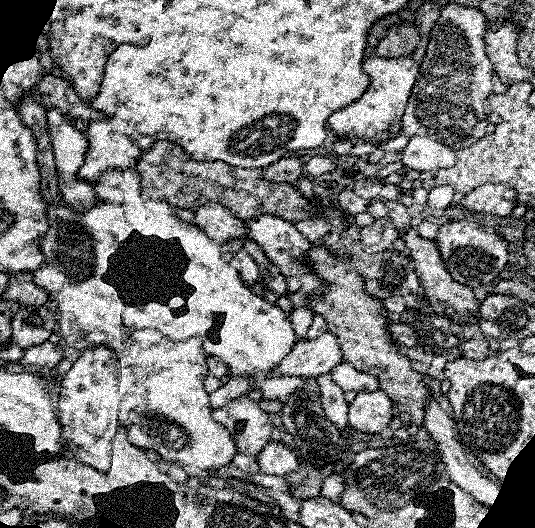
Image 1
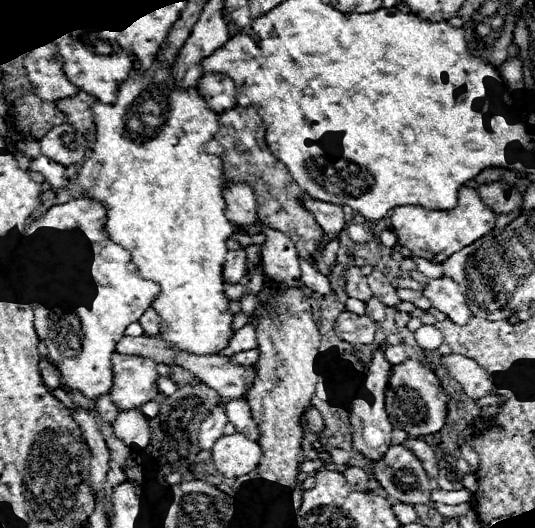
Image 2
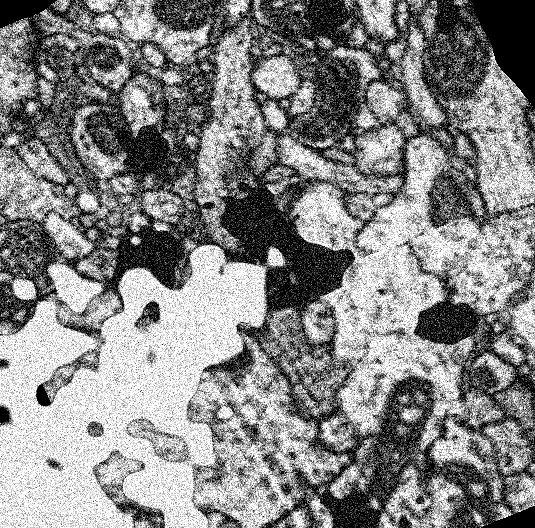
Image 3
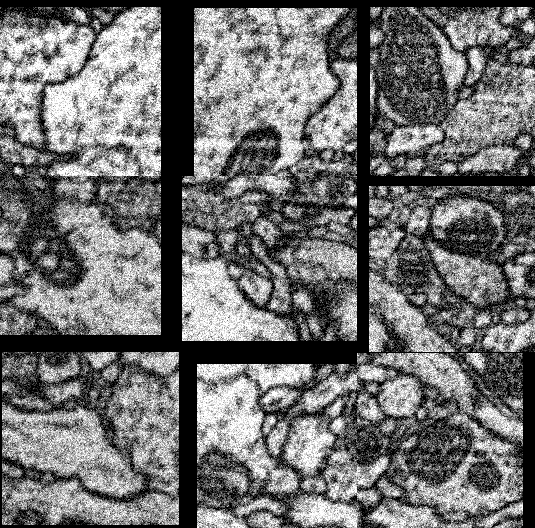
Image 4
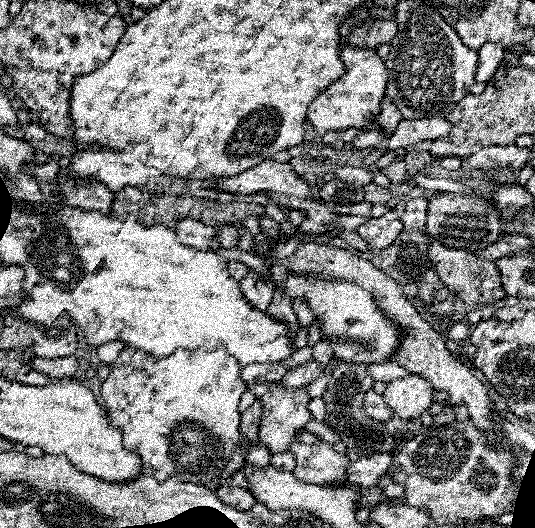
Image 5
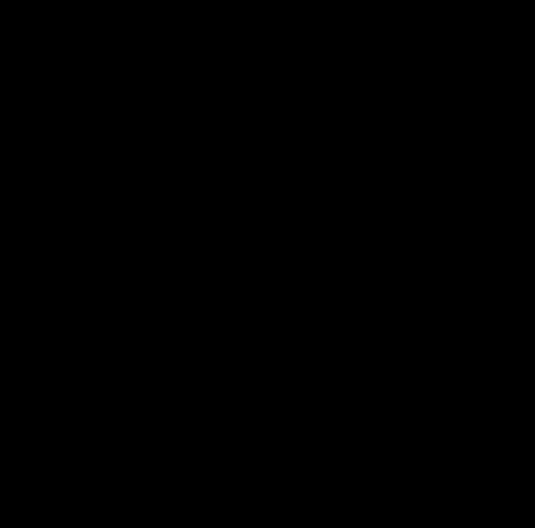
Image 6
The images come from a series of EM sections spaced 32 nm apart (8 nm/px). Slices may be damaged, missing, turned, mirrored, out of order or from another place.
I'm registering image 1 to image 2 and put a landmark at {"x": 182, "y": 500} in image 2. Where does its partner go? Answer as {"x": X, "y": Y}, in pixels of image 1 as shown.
{"x": 360, "y": 480}

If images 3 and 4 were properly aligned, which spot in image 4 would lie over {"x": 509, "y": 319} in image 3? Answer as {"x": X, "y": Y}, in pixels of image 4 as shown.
{"x": 92, "y": 411}

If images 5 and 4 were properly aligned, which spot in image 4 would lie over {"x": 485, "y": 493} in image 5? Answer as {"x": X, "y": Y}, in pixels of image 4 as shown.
{"x": 485, "y": 487}

